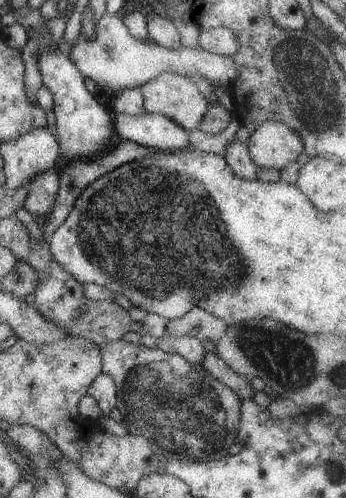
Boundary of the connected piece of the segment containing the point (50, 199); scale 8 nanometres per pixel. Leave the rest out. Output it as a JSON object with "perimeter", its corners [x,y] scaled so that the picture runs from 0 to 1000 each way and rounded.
{"perimeter":[[[168,335],[110,347],[92,363],[81,363],[81,396],[69,416],[104,436],[139,436],[156,420],[162,388],[168,388],[171,343]]]}

